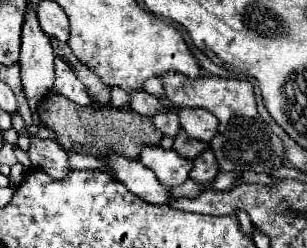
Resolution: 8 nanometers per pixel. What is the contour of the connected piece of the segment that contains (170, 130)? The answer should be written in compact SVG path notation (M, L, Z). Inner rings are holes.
M169 109L169 111L165 111L165 113L159 113L159 115L155 115L151 121L153 121L153 125L157 127L157 131L161 131L161 133L167 135L167 137L175 137L177 131L181 129L181 127L179 127L179 117L175 115L175 109Z

